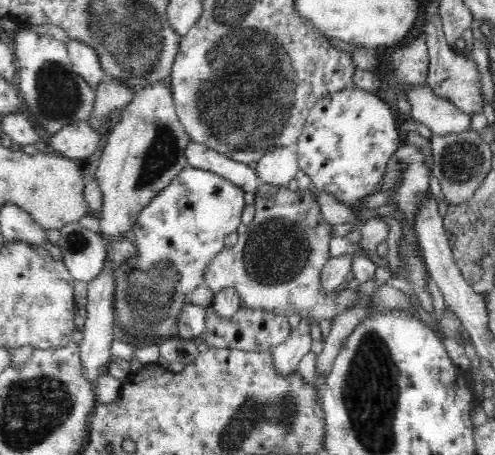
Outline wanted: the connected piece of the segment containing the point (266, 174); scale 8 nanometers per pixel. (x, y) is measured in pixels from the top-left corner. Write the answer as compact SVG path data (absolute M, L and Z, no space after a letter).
M294 146L277 147L276 151L265 152L257 161L255 174L262 183L276 186L293 186L294 176L298 173L298 156Z

